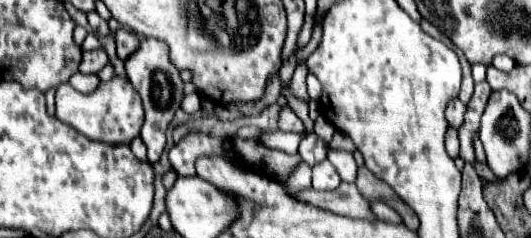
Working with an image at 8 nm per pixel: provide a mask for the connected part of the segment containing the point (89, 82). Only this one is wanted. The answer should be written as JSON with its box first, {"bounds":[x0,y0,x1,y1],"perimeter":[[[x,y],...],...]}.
{"bounds":[69,73,99,93],"perimeter":[[[75,73],[69,83],[71,83],[79,93],[91,93],[91,91],[95,91],[95,87],[99,85],[99,77],[97,77],[97,75]]]}

